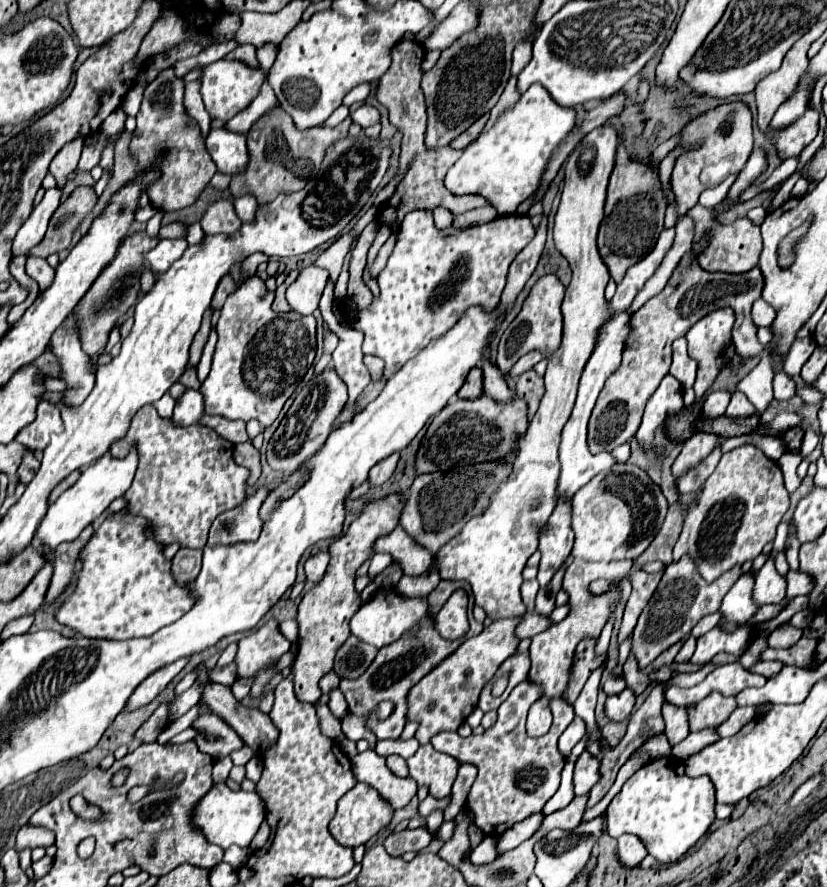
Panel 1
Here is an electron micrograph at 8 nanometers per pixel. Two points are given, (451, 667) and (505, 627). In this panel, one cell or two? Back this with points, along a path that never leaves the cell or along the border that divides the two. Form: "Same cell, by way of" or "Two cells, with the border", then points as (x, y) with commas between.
Same cell, by way of (479, 644)

